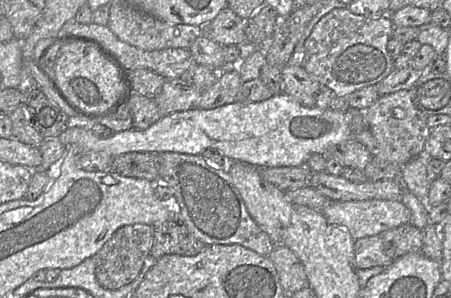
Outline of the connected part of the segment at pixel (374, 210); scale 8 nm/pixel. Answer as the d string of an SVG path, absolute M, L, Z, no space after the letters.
M394 200L334 201L320 211L333 225L346 229L354 240L376 236L407 224L410 210Z

